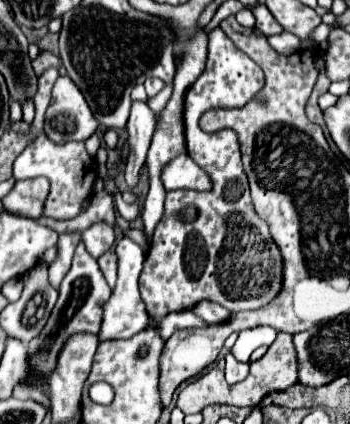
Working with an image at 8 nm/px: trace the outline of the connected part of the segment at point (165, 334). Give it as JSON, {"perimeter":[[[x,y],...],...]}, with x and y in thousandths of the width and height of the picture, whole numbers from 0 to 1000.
{"perimeter":[[[494,736],[483,745],[471,745],[471,755],[460,755],[460,764],[449,764],[449,778],[460,783],[460,797],[477,802],[500,778],[511,774],[574,774],[591,769],[574,750],[551,745],[546,736]]]}

